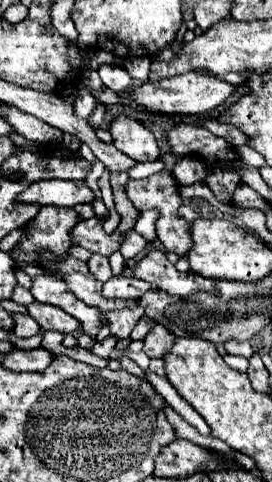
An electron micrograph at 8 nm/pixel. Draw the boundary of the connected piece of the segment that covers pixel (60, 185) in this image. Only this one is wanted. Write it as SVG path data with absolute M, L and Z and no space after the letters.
M47 179L31 183L17 201L37 203L37 205L59 205L75 207L77 203L93 203L93 191L85 181L65 181L65 179Z

